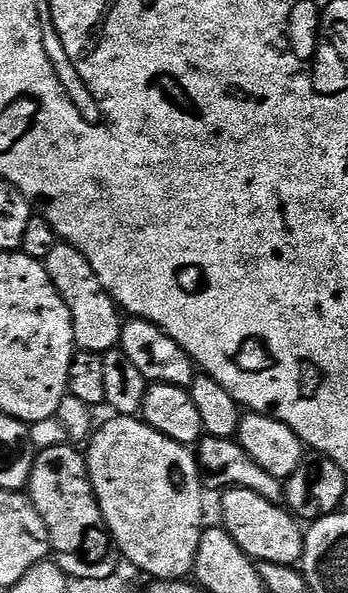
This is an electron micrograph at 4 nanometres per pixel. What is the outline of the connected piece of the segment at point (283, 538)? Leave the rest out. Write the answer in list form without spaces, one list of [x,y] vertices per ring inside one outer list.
[[[241,487],[225,490],[223,495],[222,526],[249,559],[264,565],[281,563],[287,567],[299,564],[303,560],[305,532],[301,524],[280,503],[271,503],[266,497]]]

